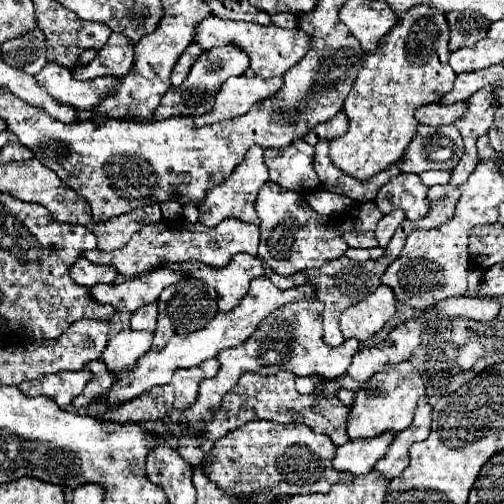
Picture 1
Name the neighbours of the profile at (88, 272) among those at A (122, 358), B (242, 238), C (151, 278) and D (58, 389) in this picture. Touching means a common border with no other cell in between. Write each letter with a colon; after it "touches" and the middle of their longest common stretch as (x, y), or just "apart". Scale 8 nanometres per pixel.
A: apart
B: touches (103, 264)
C: touches (104, 282)
D: apart

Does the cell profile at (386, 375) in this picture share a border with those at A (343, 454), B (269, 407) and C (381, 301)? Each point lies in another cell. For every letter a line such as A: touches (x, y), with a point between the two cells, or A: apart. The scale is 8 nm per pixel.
A: touches (373, 436)
B: touches (345, 425)
C: apart

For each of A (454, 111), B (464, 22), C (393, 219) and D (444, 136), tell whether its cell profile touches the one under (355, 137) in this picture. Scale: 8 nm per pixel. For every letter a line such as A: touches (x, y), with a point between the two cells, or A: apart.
A: touches (422, 107)
B: touches (449, 32)
C: apart
D: touches (409, 144)

